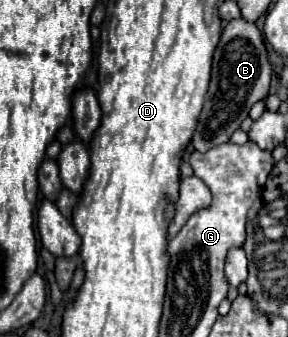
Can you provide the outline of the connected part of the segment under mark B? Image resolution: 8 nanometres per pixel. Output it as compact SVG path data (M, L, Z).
M245 19L229 21L221 33L221 41L213 55L211 85L205 95L205 105L191 141L193 149L205 153L211 147L227 143L231 135L241 127L251 107L267 97L269 83L271 83L271 63L263 31L255 23L249 23Z

